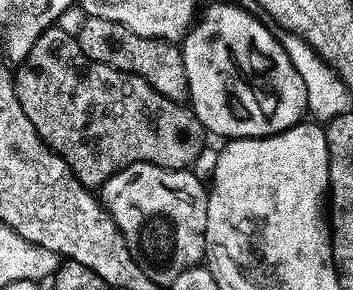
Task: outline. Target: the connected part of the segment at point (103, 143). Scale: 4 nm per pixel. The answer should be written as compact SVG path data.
M62 25L43 32L26 59L17 64L16 71L26 71L26 75L30 75L30 83L26 83L26 87L30 87L30 91L26 91L26 95L30 95L30 107L24 110L28 113L28 121L32 121L36 133L40 133L40 137L72 168L74 176L86 187L101 188L108 177L133 163L190 169L202 155L208 132L185 102L177 103L164 97L164 93L158 93L144 77L88 57L77 38L71 32L69 35Z

